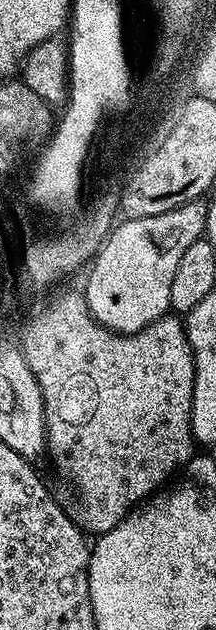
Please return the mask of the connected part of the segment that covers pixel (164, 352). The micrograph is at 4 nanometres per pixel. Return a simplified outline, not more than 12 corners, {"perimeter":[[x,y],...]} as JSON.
{"perimeter":[[79,293],[19,353],[99,536],[194,457],[185,323],[116,334]]}

